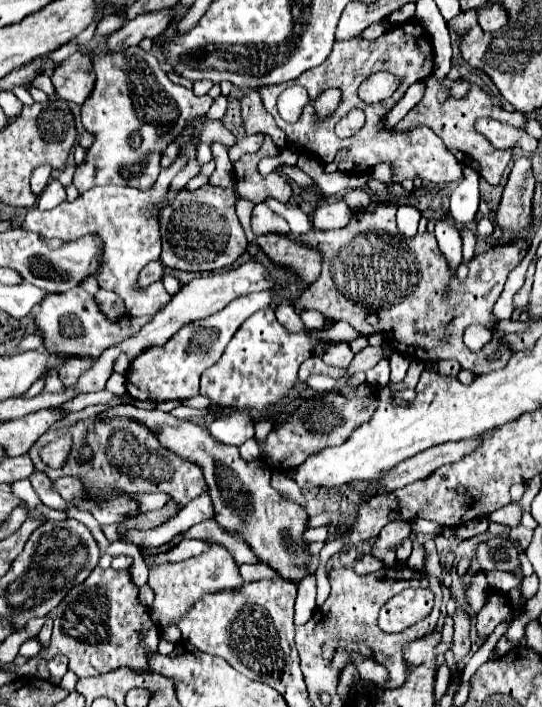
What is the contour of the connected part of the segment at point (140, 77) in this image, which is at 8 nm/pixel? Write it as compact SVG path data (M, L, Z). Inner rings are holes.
M92 37L92 41L80 49L94 53L96 85L90 97L82 105L82 123L90 133L94 133L96 141L86 151L86 161L76 167L74 185L80 193L96 185L110 185L110 183L128 185L136 189L150 189L150 185L156 181L160 173L160 157L166 145L172 143L172 133L176 133L176 129L180 129L184 121L192 121L194 117L206 115L212 105L212 99L208 95L198 97L190 89L172 83L166 71L160 67L158 59L140 47L108 53L108 49L104 49L104 37Z

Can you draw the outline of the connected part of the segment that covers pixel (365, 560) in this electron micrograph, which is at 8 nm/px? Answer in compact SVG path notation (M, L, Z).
M366 553L366 555L358 557L358 559L356 559L356 563L354 563L354 571L356 571L358 575L374 573L374 571L378 571L380 567L382 567L382 563L380 563L380 561L376 561L376 557L374 557L374 555L370 555L370 553Z

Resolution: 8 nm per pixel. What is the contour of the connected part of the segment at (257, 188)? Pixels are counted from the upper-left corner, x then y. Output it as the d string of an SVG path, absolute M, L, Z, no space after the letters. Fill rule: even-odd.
M264 135L262 147L252 153L252 155L242 155L234 163L234 173L236 173L236 183L238 183L238 193L252 203L262 203L266 197L274 197L279 202L286 204L292 197L292 189L288 179L282 177L276 169L262 177L258 173L258 161L264 157L278 157L280 151L274 145L274 141Z

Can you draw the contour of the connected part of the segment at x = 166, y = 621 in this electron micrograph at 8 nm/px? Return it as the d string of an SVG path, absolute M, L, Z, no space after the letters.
M212 545L210 551L198 555L196 559L186 559L182 563L166 563L160 567L150 569L148 585L154 589L154 603L152 603L152 621L156 621L158 627L174 625L182 615L188 615L188 609L194 605L198 597L204 597L208 593L220 593L220 591L236 591L244 585L244 579L238 573L238 567L234 565L230 553L222 545Z

